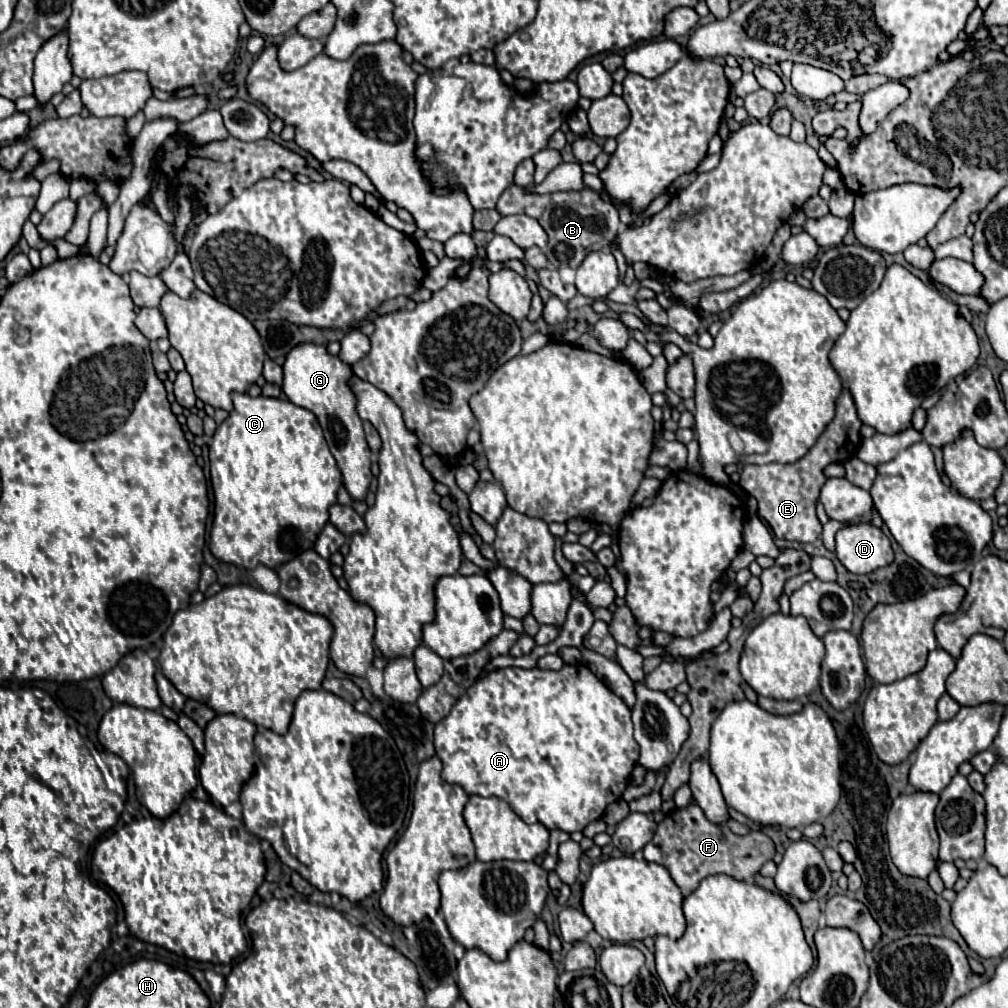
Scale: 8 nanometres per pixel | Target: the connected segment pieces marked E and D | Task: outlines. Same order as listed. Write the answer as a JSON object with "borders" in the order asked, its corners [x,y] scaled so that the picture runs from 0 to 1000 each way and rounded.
{"borders":[[[[836,386],[830,396],[828,416],[820,422],[818,430],[811,436],[811,439],[801,447],[797,455],[785,461],[739,461],[733,481],[743,491],[747,491],[753,499],[753,513],[763,519],[769,533],[791,539],[807,539],[814,531],[814,519],[809,509],[809,501],[813,497],[813,487],[820,477],[818,463],[824,459],[838,459],[850,449],[850,441],[854,439],[854,418],[846,400],[842,386]]],[[[862,519],[830,527],[830,553],[848,570],[860,570],[884,561],[886,545],[880,531]]]]}

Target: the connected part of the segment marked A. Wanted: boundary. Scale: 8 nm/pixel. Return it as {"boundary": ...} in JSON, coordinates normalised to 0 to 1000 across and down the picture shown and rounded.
{"boundary":[[[561,660],[555,666],[543,666],[535,662],[529,664],[503,662],[503,664],[493,664],[483,668],[479,674],[471,676],[471,680],[467,680],[467,684],[463,684],[463,688],[449,699],[447,707],[432,719],[432,745],[434,751],[439,755],[439,773],[443,777],[457,779],[465,789],[497,791],[507,799],[507,803],[521,816],[535,814],[543,822],[557,822],[561,826],[578,824],[586,814],[596,813],[602,799],[616,793],[618,785],[622,783],[624,769],[634,753],[634,739],[628,731],[628,715],[626,715],[624,701],[618,699],[618,695],[614,695],[614,691],[610,691],[610,688],[606,688],[606,684],[602,684],[602,680],[598,680],[598,676],[594,676],[594,672],[590,672],[590,668],[582,664],[582,660]]]}

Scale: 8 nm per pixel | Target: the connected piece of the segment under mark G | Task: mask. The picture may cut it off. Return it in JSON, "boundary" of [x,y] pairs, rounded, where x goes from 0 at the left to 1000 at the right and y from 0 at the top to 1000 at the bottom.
{"boundary":[[[295,342],[285,350],[281,360],[281,390],[285,396],[309,408],[326,439],[326,445],[330,453],[334,455],[334,461],[340,469],[340,479],[348,491],[348,495],[362,495],[366,479],[368,479],[368,447],[362,438],[360,420],[354,410],[354,394],[348,386],[348,374],[350,366],[336,358],[334,352],[328,352],[322,342]]]}

